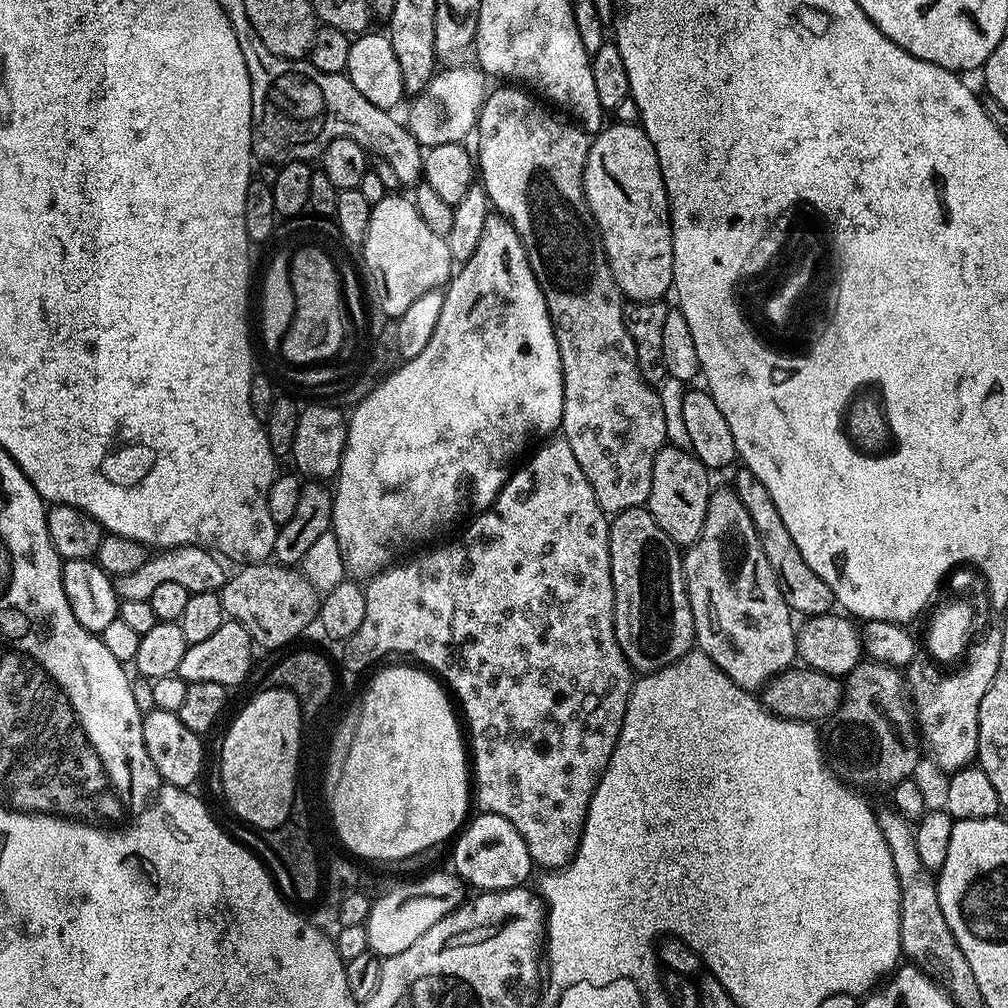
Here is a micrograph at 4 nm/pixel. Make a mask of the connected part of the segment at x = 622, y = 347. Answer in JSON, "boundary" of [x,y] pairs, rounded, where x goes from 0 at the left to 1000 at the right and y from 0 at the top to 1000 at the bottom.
{"boundary":[[[516,85],[500,86],[504,87],[492,87],[488,92],[485,90],[479,96],[475,106],[474,130],[470,135],[470,138],[472,137],[470,155],[474,160],[474,175],[480,184],[487,205],[491,209],[493,206],[496,209],[493,211],[503,218],[504,221],[508,222],[512,231],[516,233],[516,239],[520,241],[524,259],[532,273],[532,279],[536,281],[536,287],[542,296],[542,304],[548,316],[548,326],[552,328],[556,362],[560,368],[559,434],[565,438],[565,444],[569,446],[569,454],[573,454],[573,462],[577,462],[577,470],[581,470],[581,474],[593,494],[593,502],[600,510],[610,510],[620,508],[626,504],[634,504],[643,499],[651,451],[664,439],[663,413],[659,410],[659,401],[655,398],[654,391],[639,378],[640,366],[637,364],[634,354],[631,353],[631,339],[626,330],[623,329],[621,306],[620,303],[615,303],[617,291],[614,280],[611,278],[611,273],[607,269],[606,263],[603,262],[603,253],[599,250],[599,240],[595,236],[595,227],[592,226],[591,217],[587,215],[587,209],[584,208],[583,201],[581,200],[579,166],[583,161],[585,135],[584,132],[575,126],[574,122],[568,121],[566,118],[563,118],[564,120],[555,119],[551,115],[553,112],[539,98],[529,94],[527,90],[521,89]]]}

